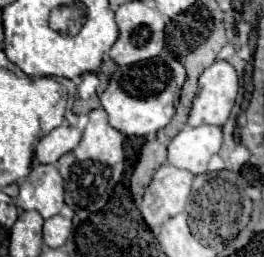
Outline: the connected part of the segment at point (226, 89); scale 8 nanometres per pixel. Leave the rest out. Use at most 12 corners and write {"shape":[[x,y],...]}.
{"shape":[[216,60],[200,76],[190,126],[224,126],[238,74]]}

